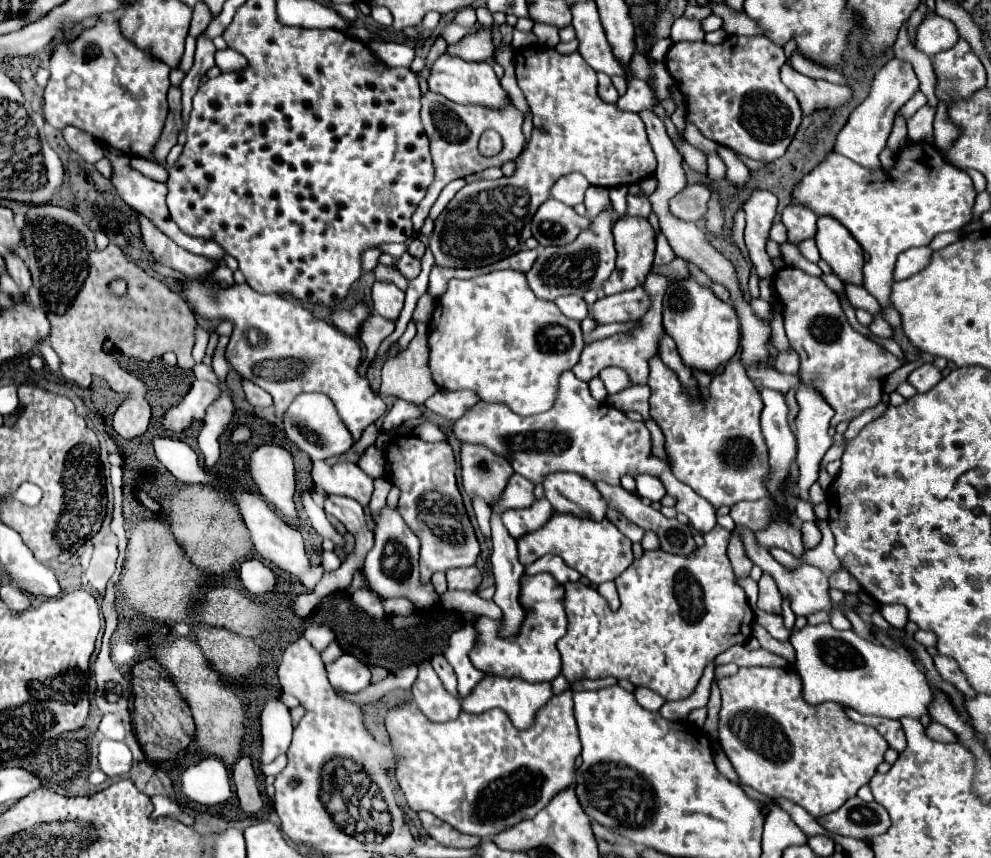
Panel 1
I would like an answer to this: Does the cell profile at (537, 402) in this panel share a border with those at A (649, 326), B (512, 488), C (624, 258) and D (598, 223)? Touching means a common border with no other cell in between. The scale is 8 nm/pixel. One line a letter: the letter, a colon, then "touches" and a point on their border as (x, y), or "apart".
A: touches (579, 357)
B: apart
C: apart
D: touches (534, 292)

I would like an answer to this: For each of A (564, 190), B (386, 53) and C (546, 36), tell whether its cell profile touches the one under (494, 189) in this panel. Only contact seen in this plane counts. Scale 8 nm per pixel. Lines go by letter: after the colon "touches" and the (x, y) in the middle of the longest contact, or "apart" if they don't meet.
A: touches (566, 174)
B: apart
C: touches (545, 47)

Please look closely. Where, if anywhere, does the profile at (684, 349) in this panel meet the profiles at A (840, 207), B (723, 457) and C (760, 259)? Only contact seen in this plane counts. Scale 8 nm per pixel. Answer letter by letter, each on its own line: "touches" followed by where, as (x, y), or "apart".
A: apart
B: touches (722, 366)
C: apart

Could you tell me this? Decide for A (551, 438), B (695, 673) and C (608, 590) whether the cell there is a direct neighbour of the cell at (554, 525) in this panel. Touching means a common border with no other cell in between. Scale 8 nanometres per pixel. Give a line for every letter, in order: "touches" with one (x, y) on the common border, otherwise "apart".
A: apart
B: touches (624, 570)
C: touches (604, 581)

